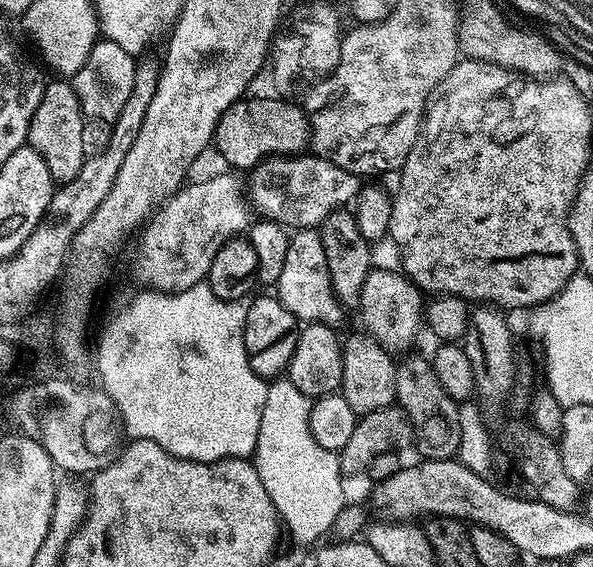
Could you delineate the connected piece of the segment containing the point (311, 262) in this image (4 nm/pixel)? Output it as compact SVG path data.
M299 228L291 235L288 242L288 255L284 258L284 267L276 285L276 295L278 301L300 322L334 326L344 315L344 309L332 290L332 278L328 274L328 258L324 258L324 242L318 228Z

